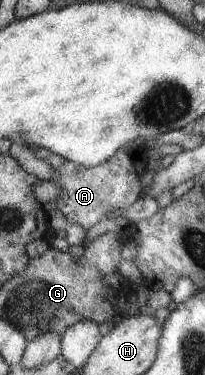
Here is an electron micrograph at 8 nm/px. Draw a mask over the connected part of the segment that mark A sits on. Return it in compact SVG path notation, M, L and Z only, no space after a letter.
M137 137L119 147L106 161L95 166L81 166L63 157L58 157L44 148L33 148L36 159L52 167L52 181L62 189L55 208L64 215L66 223L82 229L84 233L98 221L106 218L106 212L125 208L141 195L139 177L146 170L148 155L147 137Z

